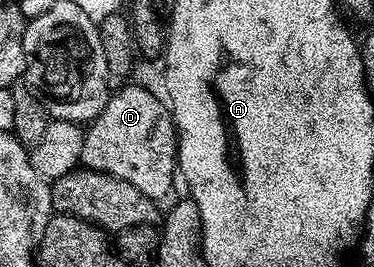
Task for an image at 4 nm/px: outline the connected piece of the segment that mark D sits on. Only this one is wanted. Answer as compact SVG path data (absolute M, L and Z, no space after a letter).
M125 85L118 93L114 92L103 111L84 130L85 142L83 143L80 164L87 169L94 169L100 173L110 173L138 189L144 197L162 199L173 193L173 178L178 172L177 123L173 120L170 106L161 101L149 89L141 85Z

